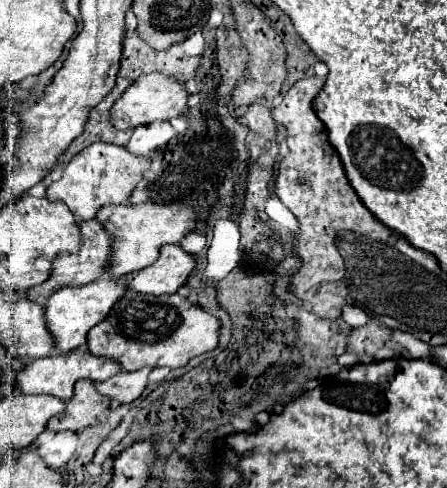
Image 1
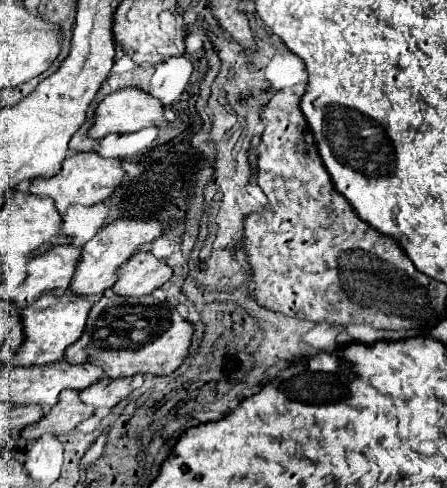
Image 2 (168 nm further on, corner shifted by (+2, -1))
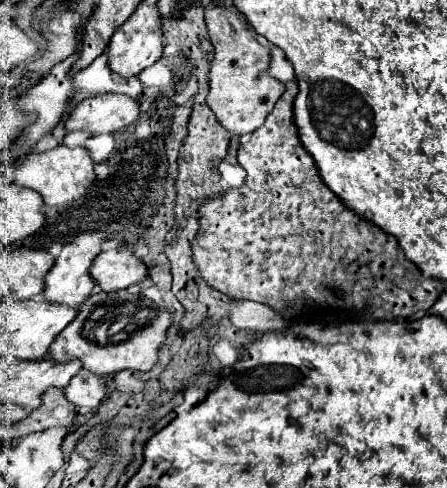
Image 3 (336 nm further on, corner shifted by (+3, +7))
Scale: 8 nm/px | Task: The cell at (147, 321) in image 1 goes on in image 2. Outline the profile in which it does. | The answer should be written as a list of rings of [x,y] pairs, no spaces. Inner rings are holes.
[[[101,296],[91,312],[83,336],[65,350],[71,364],[97,364],[105,376],[167,376],[173,374],[191,350],[193,324],[181,318],[171,304],[159,304],[153,296],[127,298],[127,296]]]

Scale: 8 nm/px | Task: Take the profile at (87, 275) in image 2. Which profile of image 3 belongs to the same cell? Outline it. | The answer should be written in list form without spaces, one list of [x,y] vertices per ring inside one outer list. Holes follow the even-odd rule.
[[[84,232],[62,248],[60,256],[56,258],[56,264],[52,266],[52,272],[48,272],[48,276],[44,278],[42,294],[48,302],[70,306],[70,308],[78,308],[80,304],[84,304],[84,300],[90,296],[92,286],[94,286],[94,280],[90,278],[88,270],[92,266],[92,260],[96,258],[96,254],[100,254],[100,246],[104,240],[106,240],[106,236],[100,232]]]

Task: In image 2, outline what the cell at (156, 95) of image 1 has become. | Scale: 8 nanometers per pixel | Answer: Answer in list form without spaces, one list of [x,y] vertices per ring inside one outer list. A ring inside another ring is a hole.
[[[129,86],[123,90],[117,90],[113,94],[109,94],[95,112],[95,124],[89,130],[91,138],[105,138],[107,134],[125,134],[125,132],[137,132],[143,130],[147,126],[161,126],[165,124],[165,106],[161,104],[161,100],[157,100],[155,96],[151,96],[149,92]]]

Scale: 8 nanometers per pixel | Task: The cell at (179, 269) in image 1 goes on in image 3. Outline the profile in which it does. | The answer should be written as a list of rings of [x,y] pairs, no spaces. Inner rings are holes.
[[[118,246],[96,256],[90,268],[90,276],[104,292],[114,292],[146,280],[148,268],[132,254],[128,246]]]

